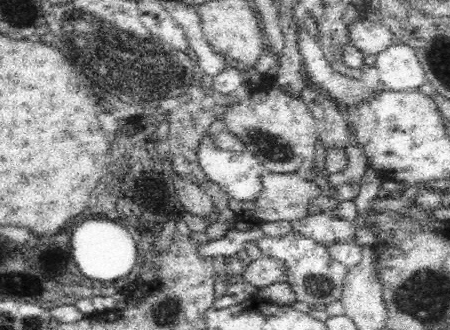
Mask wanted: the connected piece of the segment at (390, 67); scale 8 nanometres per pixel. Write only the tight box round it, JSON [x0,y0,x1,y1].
[375,42,425,92]

